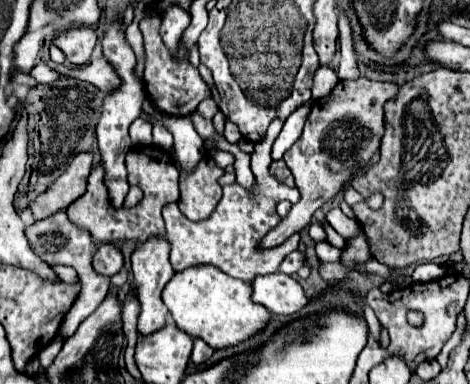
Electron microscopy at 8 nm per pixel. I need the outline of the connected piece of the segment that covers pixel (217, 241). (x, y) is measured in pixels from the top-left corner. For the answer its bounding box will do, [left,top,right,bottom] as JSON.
[162,120,300,282]

